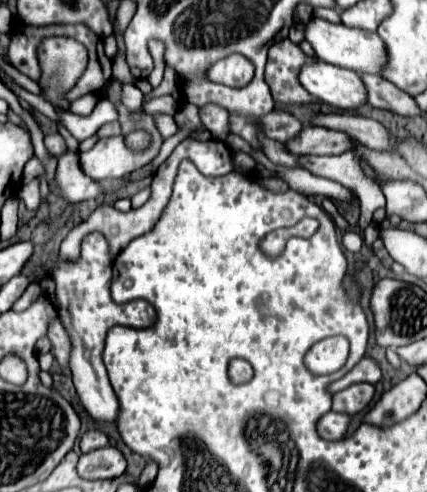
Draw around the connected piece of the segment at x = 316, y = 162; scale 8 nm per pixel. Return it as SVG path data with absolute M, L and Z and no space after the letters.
M352 151L335 156L301 156L301 166L313 174L341 182L359 196L361 228L367 228L373 212L385 206L385 196L379 182L365 174L361 160Z

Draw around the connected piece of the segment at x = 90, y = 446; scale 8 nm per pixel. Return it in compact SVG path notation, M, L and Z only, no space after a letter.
M91 430L91 432L83 434L83 438L81 438L81 452L91 452L91 450L103 448L107 444L109 444L109 440L107 440L107 436L103 432Z

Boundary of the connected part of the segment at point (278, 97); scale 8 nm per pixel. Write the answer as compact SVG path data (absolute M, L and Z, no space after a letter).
M289 38L271 44L269 60L265 66L265 82L271 88L275 102L283 104L307 104L311 94L299 84L297 72L303 64L313 58L307 58L297 44Z

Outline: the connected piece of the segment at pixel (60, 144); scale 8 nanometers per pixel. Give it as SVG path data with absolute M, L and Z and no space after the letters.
M53 134L53 136L45 136L45 148L51 156L61 156L67 152L65 140L61 134Z

